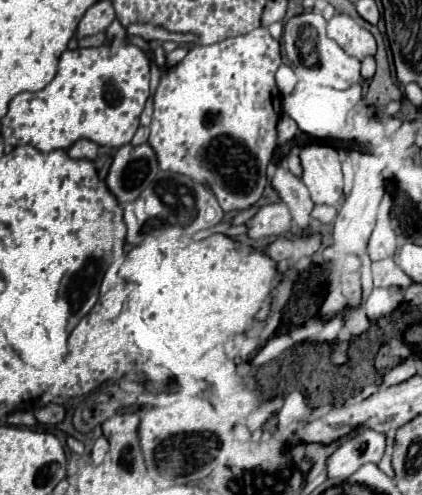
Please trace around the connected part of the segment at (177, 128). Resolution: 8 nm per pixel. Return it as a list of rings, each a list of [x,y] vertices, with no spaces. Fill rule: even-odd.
[[[257,28],[245,36],[227,38],[211,46],[193,44],[179,64],[161,74],[161,82],[153,96],[149,146],[155,150],[159,168],[205,184],[227,214],[253,206],[267,186],[265,170],[277,146],[277,122],[283,114],[284,96],[279,94],[275,84],[279,66],[279,42],[271,38],[267,28]]]

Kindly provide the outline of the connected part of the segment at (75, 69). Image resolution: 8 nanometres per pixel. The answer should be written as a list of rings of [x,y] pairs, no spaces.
[[[133,44],[67,50],[59,60],[55,78],[39,92],[21,92],[1,120],[7,144],[29,144],[39,152],[69,150],[77,140],[121,148],[139,128],[139,116],[149,98],[149,58]]]

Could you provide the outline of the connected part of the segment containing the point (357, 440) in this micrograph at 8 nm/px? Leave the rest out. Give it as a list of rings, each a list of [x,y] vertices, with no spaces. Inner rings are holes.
[[[363,428],[353,436],[345,438],[341,446],[327,458],[327,476],[329,478],[349,478],[363,464],[379,464],[385,452],[385,434]]]

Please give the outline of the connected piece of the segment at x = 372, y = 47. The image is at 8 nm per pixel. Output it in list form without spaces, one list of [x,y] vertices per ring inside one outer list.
[[[335,14],[327,22],[327,36],[333,38],[345,50],[345,54],[349,54],[357,60],[363,60],[365,56],[375,56],[375,52],[377,52],[373,34],[369,30],[361,28],[347,14]]]

